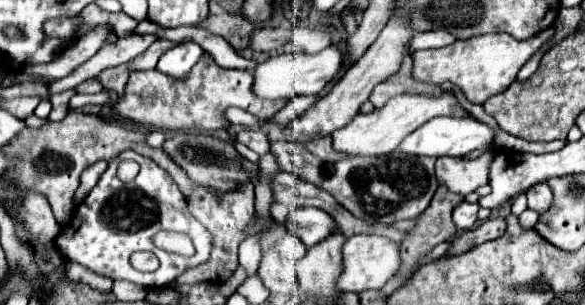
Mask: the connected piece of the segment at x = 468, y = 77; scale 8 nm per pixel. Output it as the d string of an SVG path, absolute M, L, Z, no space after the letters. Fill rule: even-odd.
M547 28L530 39L520 42L508 34L490 34L490 36L472 36L468 40L458 40L444 48L428 48L412 52L414 68L412 76L418 82L428 84L444 84L450 82L458 86L464 96L473 104L484 104L494 94L504 92L514 80L518 70L526 64L526 60L554 36L555 29Z

